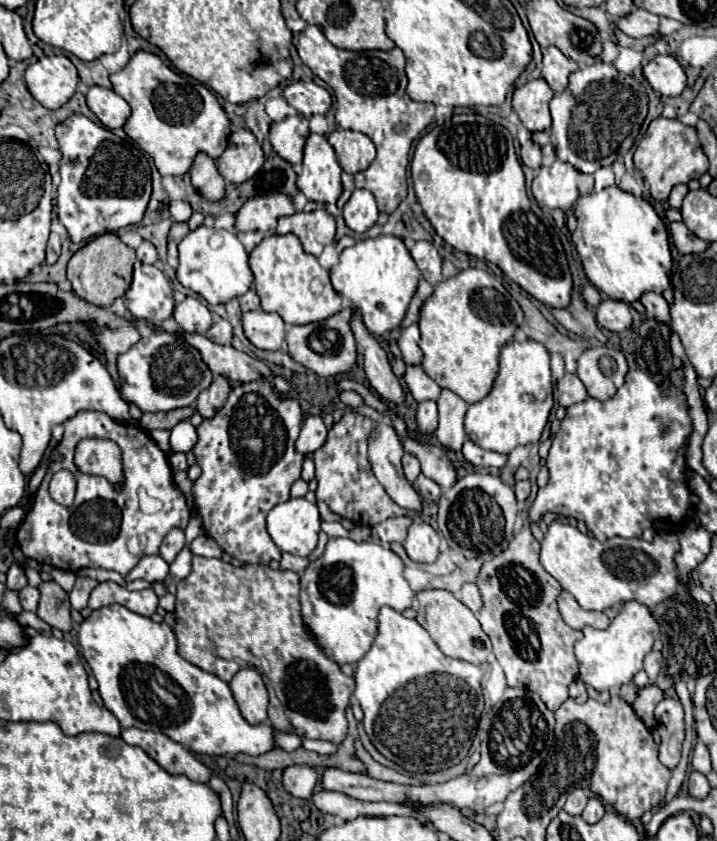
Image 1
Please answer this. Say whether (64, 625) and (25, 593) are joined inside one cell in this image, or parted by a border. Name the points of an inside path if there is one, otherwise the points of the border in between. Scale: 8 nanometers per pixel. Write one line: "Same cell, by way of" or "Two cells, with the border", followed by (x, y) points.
Two cells, with the border (36, 613), (40, 599), (38, 587)

